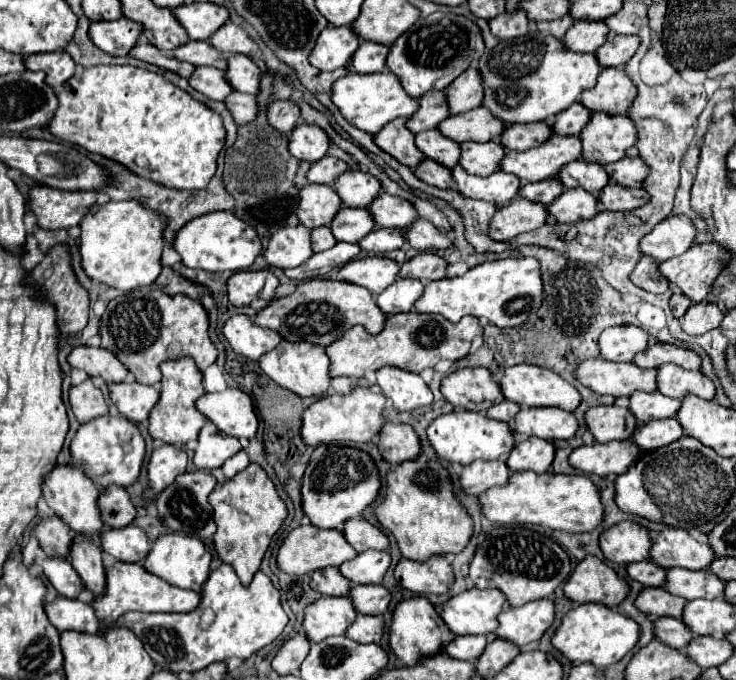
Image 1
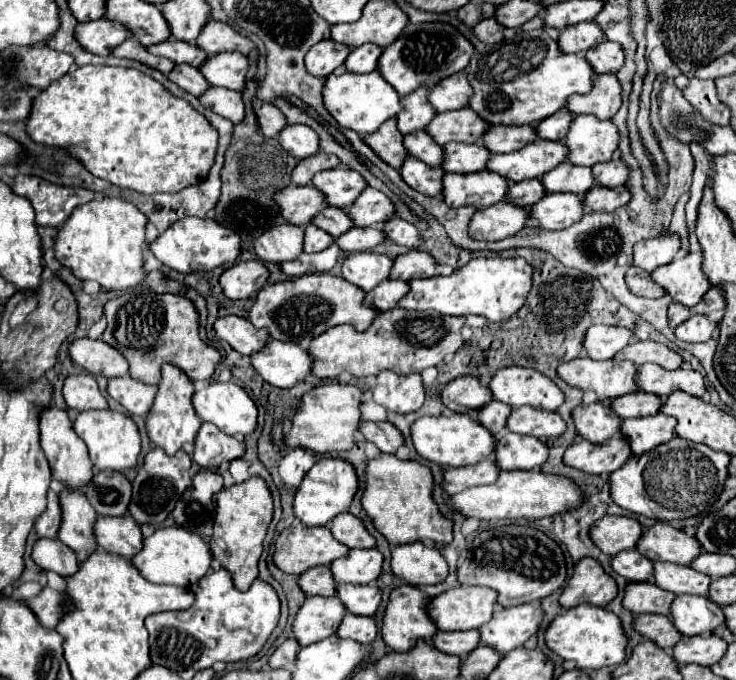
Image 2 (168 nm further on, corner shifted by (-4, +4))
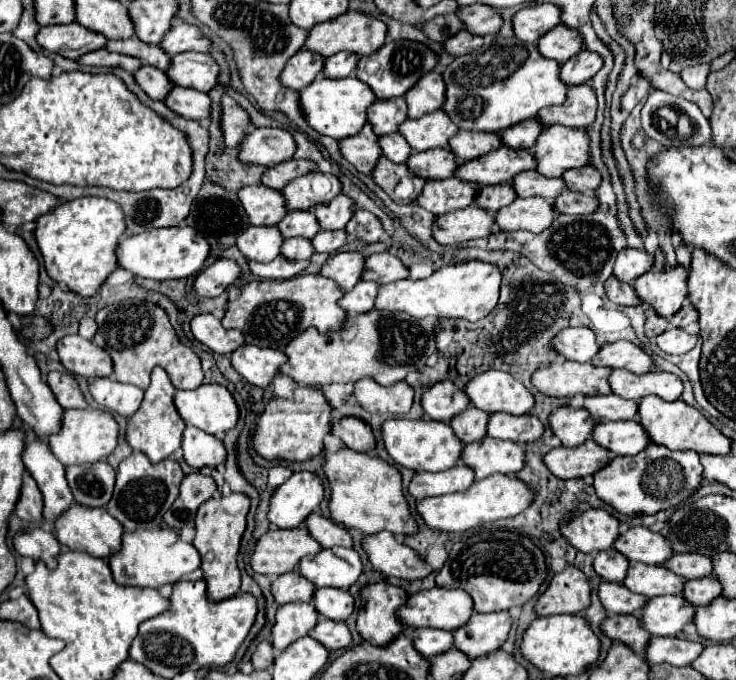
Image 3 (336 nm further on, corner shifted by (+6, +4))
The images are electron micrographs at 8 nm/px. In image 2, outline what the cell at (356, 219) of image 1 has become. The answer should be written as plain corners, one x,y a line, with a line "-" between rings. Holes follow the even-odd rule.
326,207
324,211
320,211
314,219
312,225
316,225
318,229
326,231
332,237
340,237
344,231
350,231
350,219
346,219
346,211
344,209
334,209
334,207

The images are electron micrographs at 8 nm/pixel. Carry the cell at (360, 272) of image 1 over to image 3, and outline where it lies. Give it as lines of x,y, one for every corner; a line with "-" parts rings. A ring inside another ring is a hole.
358,251
334,253
322,267
322,275
330,277
340,285
342,291
352,291
354,285
362,279
366,257

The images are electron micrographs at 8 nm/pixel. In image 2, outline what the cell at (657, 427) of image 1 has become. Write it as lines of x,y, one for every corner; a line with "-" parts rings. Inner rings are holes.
662,413
646,419
624,419
620,433
630,443
632,453
642,455
674,437
674,419

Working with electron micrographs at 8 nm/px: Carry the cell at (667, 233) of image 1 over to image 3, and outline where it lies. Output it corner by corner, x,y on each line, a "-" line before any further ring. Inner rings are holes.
626,247
624,251
620,251
614,263
614,275
624,283
632,283
636,277
650,271
652,265
654,265
654,257
646,253
646,249

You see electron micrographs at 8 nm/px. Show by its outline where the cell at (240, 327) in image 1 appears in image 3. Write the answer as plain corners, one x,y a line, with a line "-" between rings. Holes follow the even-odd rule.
210,313
196,315
190,323
192,335
202,341
206,347
210,347
214,353
228,355
236,351
236,347
244,345
244,333
236,329
224,329
220,319
216,319

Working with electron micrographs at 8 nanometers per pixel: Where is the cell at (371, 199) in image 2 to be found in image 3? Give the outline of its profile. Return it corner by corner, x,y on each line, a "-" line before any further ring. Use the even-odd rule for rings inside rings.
340,193
330,203
316,205
314,207
314,213
316,213
318,223
320,223
322,229
334,231
334,229
344,229
346,227
346,223
354,215
354,207
356,207
356,203
348,195

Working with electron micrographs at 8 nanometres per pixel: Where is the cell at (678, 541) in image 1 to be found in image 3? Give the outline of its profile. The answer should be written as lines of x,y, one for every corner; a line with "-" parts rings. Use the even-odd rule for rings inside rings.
630,527
624,535
620,535
614,547
632,563
648,563
648,565
662,565
670,559
676,551
672,551
668,539
660,533
650,531
648,527

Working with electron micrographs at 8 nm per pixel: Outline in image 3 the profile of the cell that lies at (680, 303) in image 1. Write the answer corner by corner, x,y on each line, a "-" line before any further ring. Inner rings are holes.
650,313
646,317
646,325
644,327
646,327
646,335
648,337
656,337
656,335
660,335
668,327
668,321
664,317
656,315
656,313

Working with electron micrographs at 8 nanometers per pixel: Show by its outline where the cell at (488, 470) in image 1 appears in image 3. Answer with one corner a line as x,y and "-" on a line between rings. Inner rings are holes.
458,463
450,471
416,473
416,477
412,479
408,491
416,499
424,499
424,497
434,497
434,495
446,495
446,493
464,491
472,483
474,483
474,471
468,469
468,465

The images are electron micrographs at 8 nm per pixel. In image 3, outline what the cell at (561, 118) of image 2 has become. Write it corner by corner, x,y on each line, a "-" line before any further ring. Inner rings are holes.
528,119
524,123
518,123
516,127
506,129
502,133
502,143
512,149
530,149
532,151
542,129
544,129
544,125
538,119

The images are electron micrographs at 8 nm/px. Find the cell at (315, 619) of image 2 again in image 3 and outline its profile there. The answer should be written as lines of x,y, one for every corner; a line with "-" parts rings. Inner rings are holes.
288,603
278,609
276,625
272,627
272,645
276,651
284,651
290,643
306,637
320,621
320,613
312,603

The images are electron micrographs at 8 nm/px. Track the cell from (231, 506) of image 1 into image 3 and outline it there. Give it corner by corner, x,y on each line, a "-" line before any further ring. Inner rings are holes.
232,493
222,495
218,499
208,499
200,505
196,515
196,537
194,547
198,549
202,557
202,569
204,569
204,581
208,585
208,597
212,601
222,601
240,591
240,569
238,569
238,551
240,541
246,531
246,517
250,511
250,497
244,493

